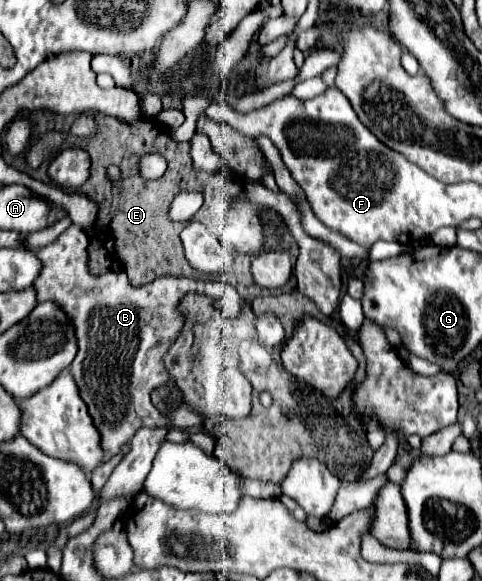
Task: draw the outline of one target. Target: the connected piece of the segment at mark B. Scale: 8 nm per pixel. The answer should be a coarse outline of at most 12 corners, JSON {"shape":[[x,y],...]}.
{"shape":[[72,223],[34,253],[38,303],[74,325],[70,373],[112,457],[160,423],[154,387],[188,291],[240,315],[230,285],[88,271]]}

